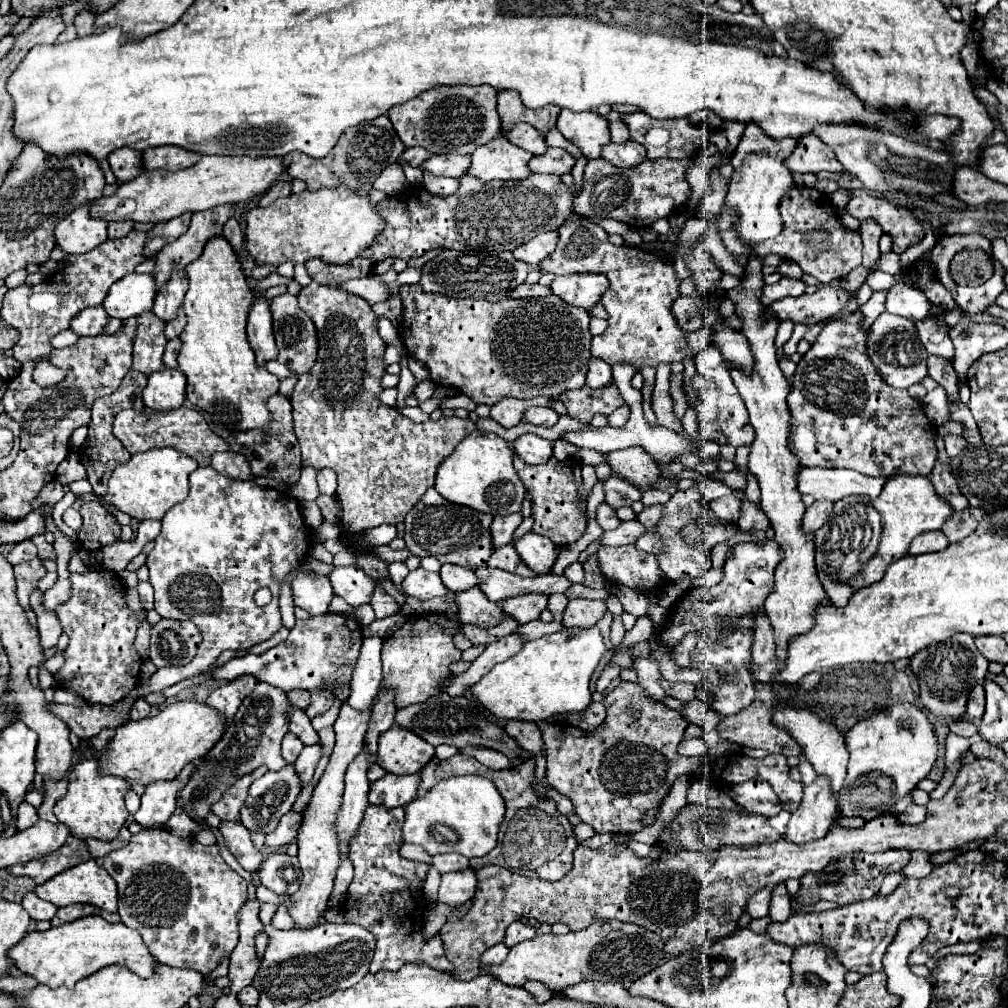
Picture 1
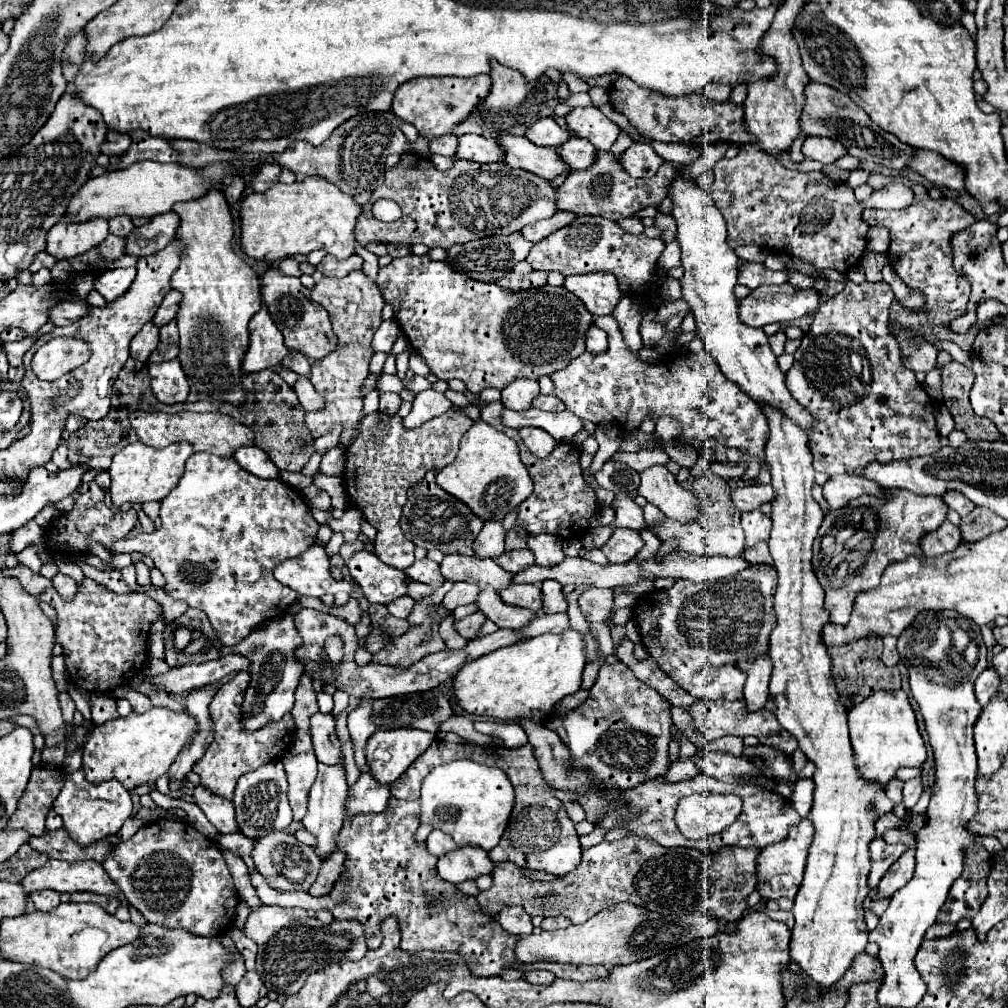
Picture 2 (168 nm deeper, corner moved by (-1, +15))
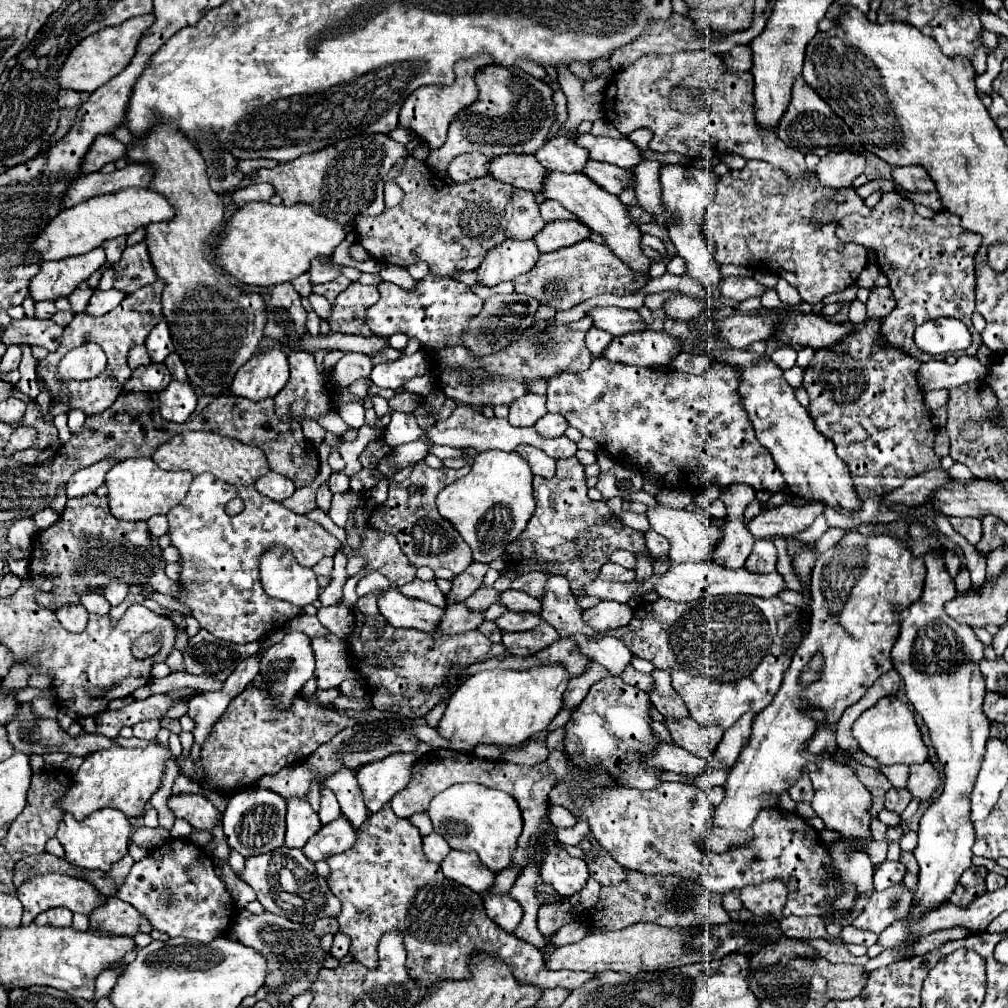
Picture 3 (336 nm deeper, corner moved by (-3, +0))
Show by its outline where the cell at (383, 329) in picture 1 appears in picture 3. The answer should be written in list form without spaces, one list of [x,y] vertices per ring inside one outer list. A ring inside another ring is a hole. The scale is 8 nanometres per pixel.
[[[419,350],[411,356],[403,355],[399,360],[393,362],[381,362],[373,366],[371,382],[379,388],[401,388],[407,380],[415,376],[423,376],[429,372],[429,362],[423,350]]]

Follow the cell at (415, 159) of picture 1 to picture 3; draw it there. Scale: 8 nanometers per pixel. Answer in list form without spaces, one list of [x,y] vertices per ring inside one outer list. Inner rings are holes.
[[[479,152],[461,154],[461,156],[453,158],[453,162],[447,168],[447,174],[453,178],[453,182],[465,182],[465,180],[481,178],[481,176],[487,176],[487,168],[485,168],[487,162],[489,162],[489,158],[479,154]]]

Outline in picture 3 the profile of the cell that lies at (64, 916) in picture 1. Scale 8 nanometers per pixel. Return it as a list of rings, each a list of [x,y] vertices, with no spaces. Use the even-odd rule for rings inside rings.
[[[109,898],[105,906],[95,908],[89,914],[89,924],[97,930],[111,932],[115,936],[133,936],[137,932],[151,932],[153,926],[145,916],[137,914],[137,910],[119,900],[119,898]]]

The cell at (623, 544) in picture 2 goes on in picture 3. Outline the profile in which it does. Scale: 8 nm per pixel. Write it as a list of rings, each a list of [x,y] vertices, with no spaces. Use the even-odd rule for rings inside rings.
[[[607,562],[607,564],[601,566],[599,578],[603,578],[603,580],[633,580],[635,578],[635,570],[627,570],[621,564]]]

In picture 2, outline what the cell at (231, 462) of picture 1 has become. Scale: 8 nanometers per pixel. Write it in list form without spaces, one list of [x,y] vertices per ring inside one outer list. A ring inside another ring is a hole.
[[[241,447],[235,451],[233,459],[255,477],[281,479],[281,471],[277,469],[277,465],[259,447]]]

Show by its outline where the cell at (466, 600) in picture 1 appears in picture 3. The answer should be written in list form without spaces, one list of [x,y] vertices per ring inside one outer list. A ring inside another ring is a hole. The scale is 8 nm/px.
[[[545,622],[527,632],[503,632],[503,646],[517,656],[531,656],[533,652],[537,652],[537,648],[553,644],[553,640],[559,640],[559,634],[551,628],[551,624]]]

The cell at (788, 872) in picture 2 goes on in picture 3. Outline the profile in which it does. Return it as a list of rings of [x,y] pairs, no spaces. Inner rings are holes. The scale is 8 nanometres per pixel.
[[[781,878],[763,880],[759,884],[749,884],[741,888],[741,902],[755,916],[773,916],[783,918],[783,906],[787,902],[789,888]]]

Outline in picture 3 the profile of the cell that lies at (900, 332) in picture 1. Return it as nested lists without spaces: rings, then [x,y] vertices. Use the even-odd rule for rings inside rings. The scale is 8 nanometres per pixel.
[[[961,356],[953,366],[945,360],[931,360],[923,364],[923,370],[917,372],[917,382],[921,390],[949,390],[967,382],[983,378],[987,366],[981,364],[975,356]]]

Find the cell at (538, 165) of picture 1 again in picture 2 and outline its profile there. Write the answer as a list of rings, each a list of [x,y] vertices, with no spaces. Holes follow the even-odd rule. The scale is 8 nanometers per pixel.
[[[571,137],[567,143],[557,147],[557,151],[563,157],[563,161],[575,171],[589,169],[597,157],[595,145],[591,145],[591,141],[587,141],[587,139],[579,139],[579,137]]]

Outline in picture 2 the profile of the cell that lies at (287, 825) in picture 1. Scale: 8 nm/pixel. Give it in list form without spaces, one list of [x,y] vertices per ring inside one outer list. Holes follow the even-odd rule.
[[[313,753],[303,755],[287,755],[281,759],[285,765],[287,781],[289,781],[289,805],[293,811],[293,821],[301,821],[307,813],[307,797],[309,789],[317,777],[317,759]]]

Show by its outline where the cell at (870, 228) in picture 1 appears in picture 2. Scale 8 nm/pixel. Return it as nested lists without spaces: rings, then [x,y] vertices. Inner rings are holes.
[[[867,251],[861,259],[863,267],[865,267],[865,275],[867,281],[877,283],[881,281],[881,267],[887,263],[887,255],[885,253],[875,253],[875,251]]]

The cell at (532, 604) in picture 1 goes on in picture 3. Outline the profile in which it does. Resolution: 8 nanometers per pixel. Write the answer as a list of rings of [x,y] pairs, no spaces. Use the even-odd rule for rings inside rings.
[[[505,612],[503,616],[499,616],[495,620],[495,624],[501,630],[507,632],[523,632],[523,630],[531,630],[541,622],[541,616],[537,612]]]

